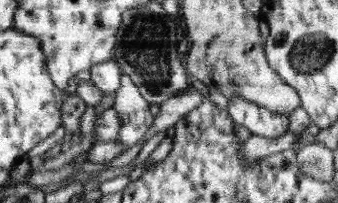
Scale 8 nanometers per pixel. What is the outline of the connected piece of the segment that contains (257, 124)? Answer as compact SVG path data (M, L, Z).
M245 98L229 99L228 110L238 125L245 126L253 135L279 138L288 130L288 115L271 112Z

